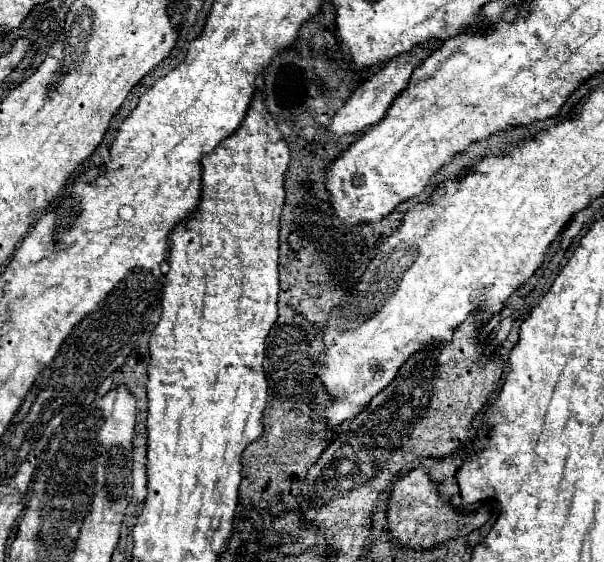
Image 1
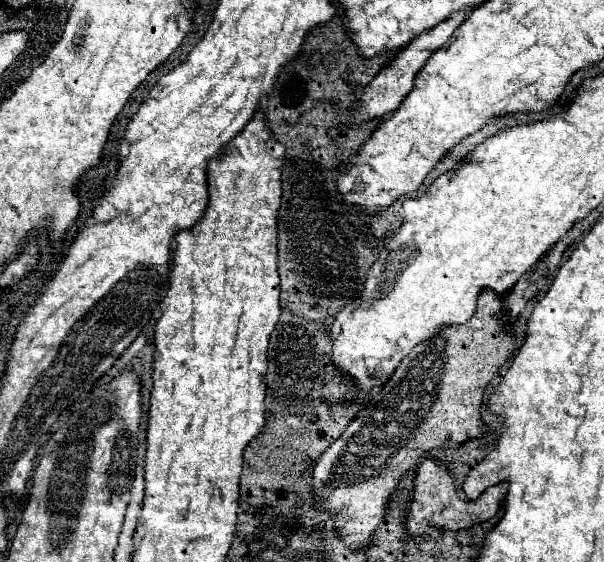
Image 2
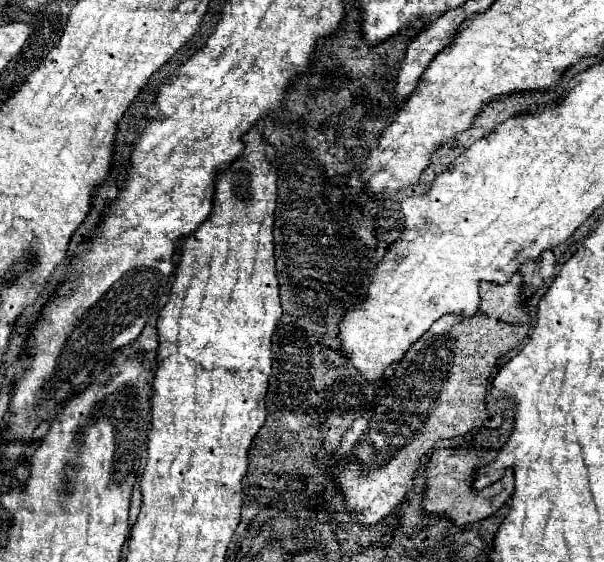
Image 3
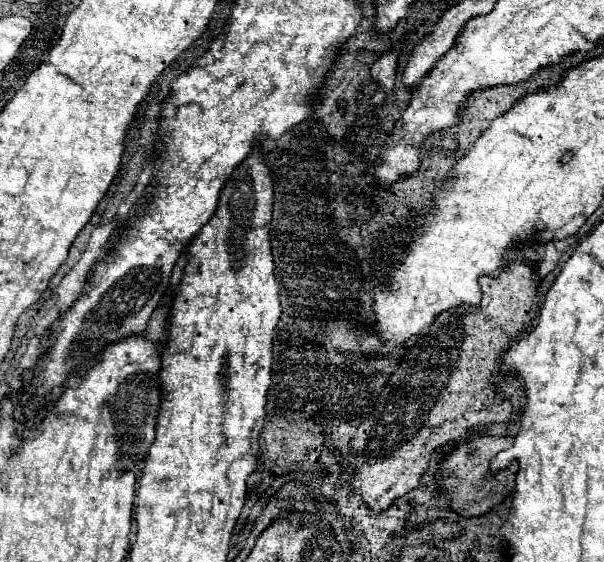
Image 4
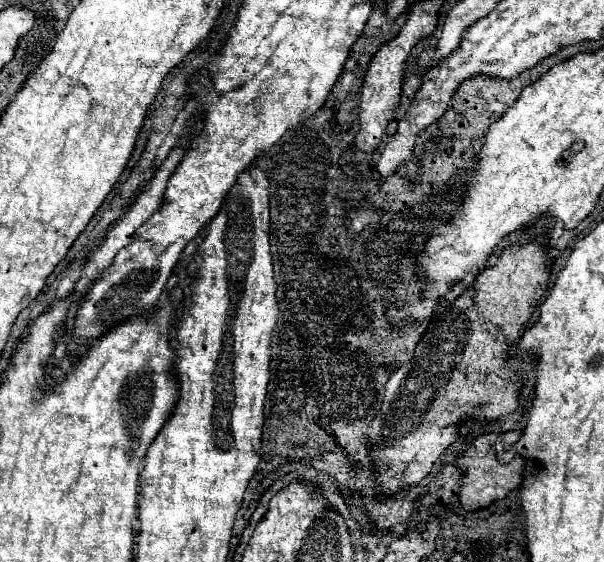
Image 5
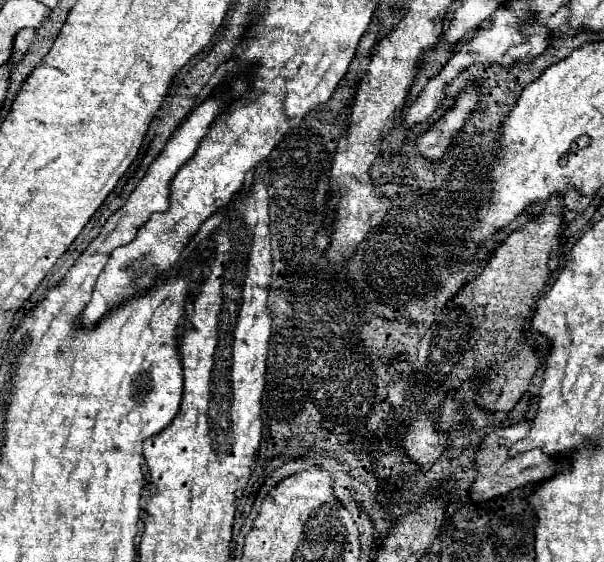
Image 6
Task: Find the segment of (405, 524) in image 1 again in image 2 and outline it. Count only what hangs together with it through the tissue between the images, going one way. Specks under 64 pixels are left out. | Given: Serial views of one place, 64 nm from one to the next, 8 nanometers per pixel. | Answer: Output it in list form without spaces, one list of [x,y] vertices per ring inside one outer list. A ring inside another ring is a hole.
[[[426,458],[416,472],[416,484],[414,484],[414,498],[412,498],[412,510],[408,514],[408,532],[414,536],[422,536],[426,532],[426,524],[444,528],[444,530],[462,530],[462,528],[470,528],[474,524],[486,522],[490,520],[498,508],[504,502],[504,496],[508,492],[508,484],[496,484],[492,488],[488,488],[486,492],[482,492],[476,500],[468,500],[468,498],[460,498],[458,496],[458,486],[456,486],[456,478],[450,472],[448,464],[442,462],[440,458]]]

